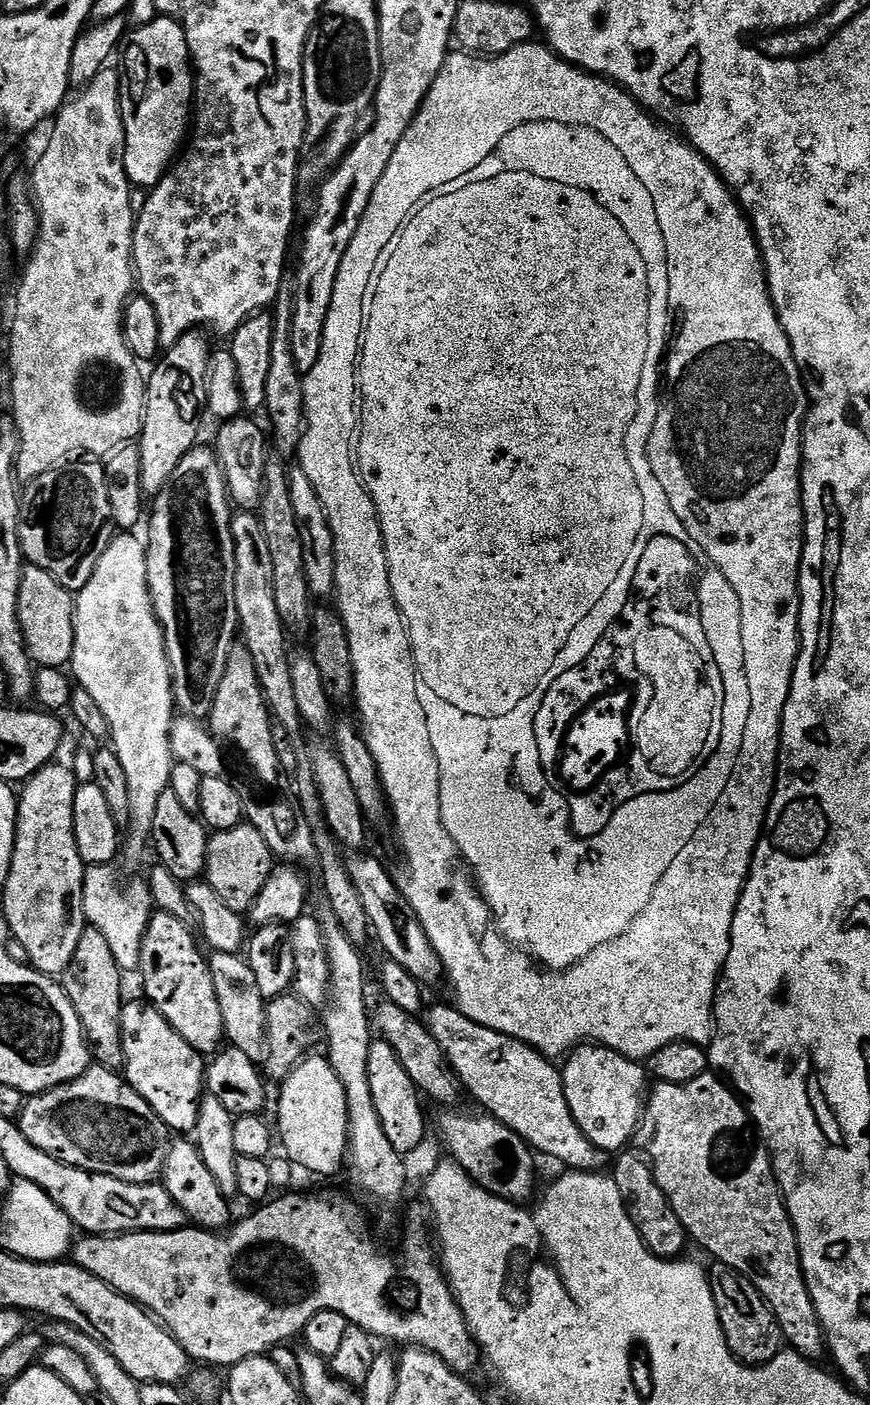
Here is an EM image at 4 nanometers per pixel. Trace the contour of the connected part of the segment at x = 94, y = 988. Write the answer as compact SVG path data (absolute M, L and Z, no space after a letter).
M91 926L85 927L82 938L78 938L78 950L74 950L74 958L70 958L70 966L66 966L64 971L62 987L66 998L70 998L70 1006L74 1006L74 1014L78 1014L78 1022L84 1031L84 1040L88 1044L91 1059L99 1067L109 1068L115 1073L119 1073L124 1066L124 1043L122 1042L122 1010L126 1003L124 978L126 978L125 973L120 970L105 935Z

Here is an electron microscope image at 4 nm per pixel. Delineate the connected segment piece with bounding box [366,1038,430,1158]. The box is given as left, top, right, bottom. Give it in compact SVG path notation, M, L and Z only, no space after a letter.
M373 1039L370 1046L370 1058L366 1062L366 1074L370 1074L370 1095L374 1098L374 1110L378 1110L378 1122L382 1122L382 1130L386 1133L386 1139L398 1154L405 1158L411 1157L410 1154L424 1140L424 1135L430 1132L430 1124L424 1121L424 1108L420 1105L422 1093L419 1088L414 1086L410 1074L406 1074L406 1066L394 1054L394 1050L382 1039Z

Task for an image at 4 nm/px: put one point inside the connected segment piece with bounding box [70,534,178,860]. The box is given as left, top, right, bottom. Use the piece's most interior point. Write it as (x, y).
(120, 658)

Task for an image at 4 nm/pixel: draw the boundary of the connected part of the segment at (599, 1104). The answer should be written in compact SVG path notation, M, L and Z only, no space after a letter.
M591 1042L574 1048L567 1060L561 1069L563 1090L578 1128L596 1148L609 1154L623 1151L635 1137L643 1115L643 1102L648 1088L645 1067L604 1045Z

